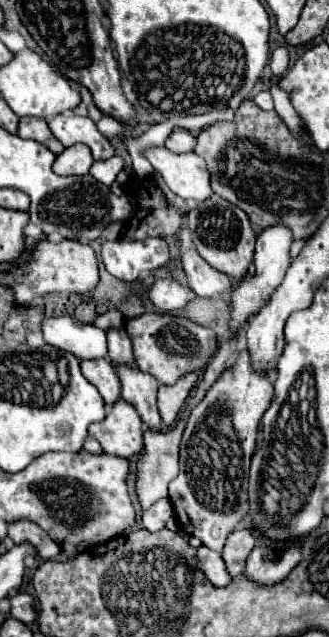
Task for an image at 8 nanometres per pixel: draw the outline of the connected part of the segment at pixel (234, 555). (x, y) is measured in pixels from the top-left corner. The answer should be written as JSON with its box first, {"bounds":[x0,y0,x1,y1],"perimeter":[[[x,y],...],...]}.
{"bounds":[221,531,255,577],"perimeter":[[[233,531],[229,537],[227,537],[227,543],[221,551],[221,557],[225,561],[225,567],[227,567],[227,573],[231,577],[239,577],[243,573],[243,567],[245,567],[245,559],[247,555],[251,553],[251,549],[255,547],[255,539],[249,531]]]}

